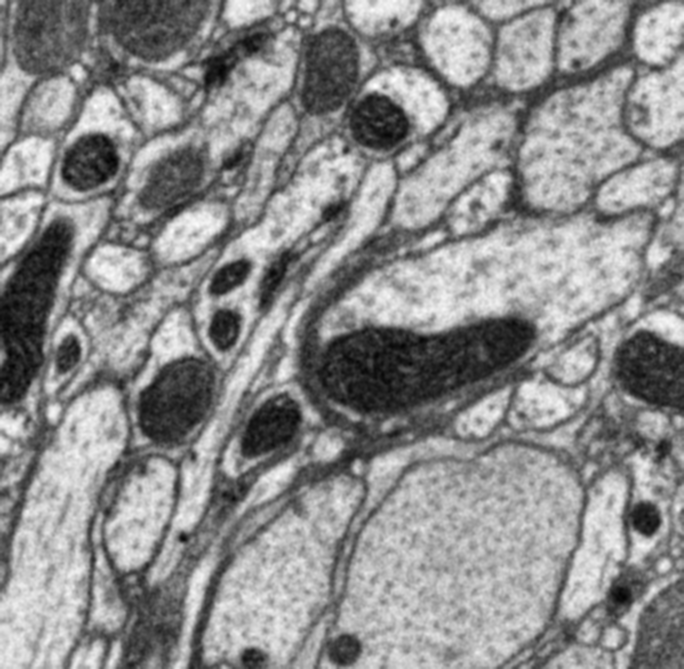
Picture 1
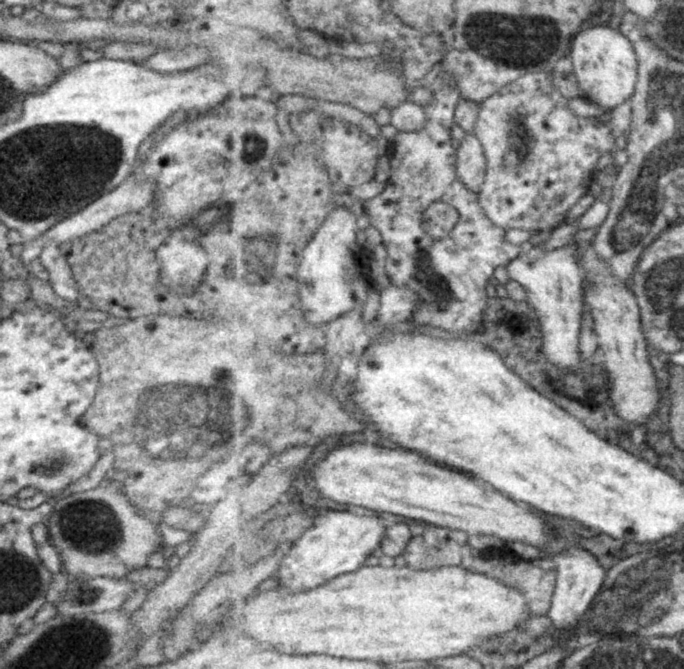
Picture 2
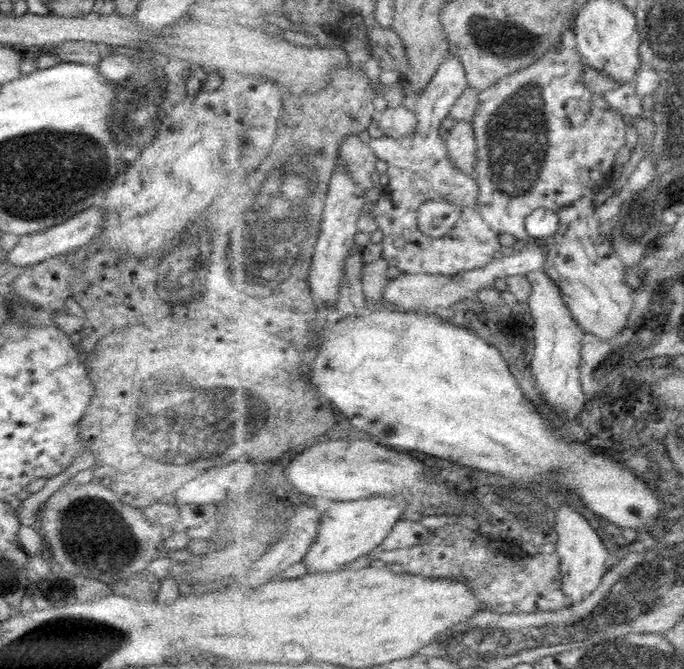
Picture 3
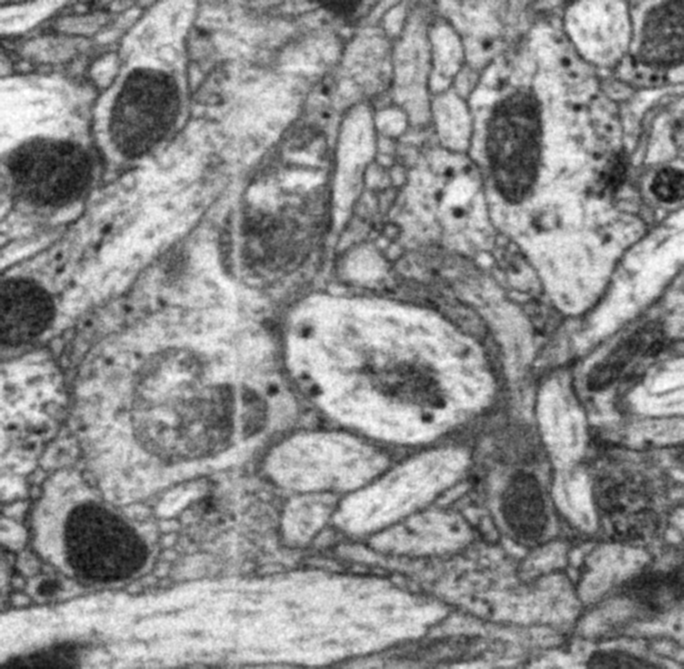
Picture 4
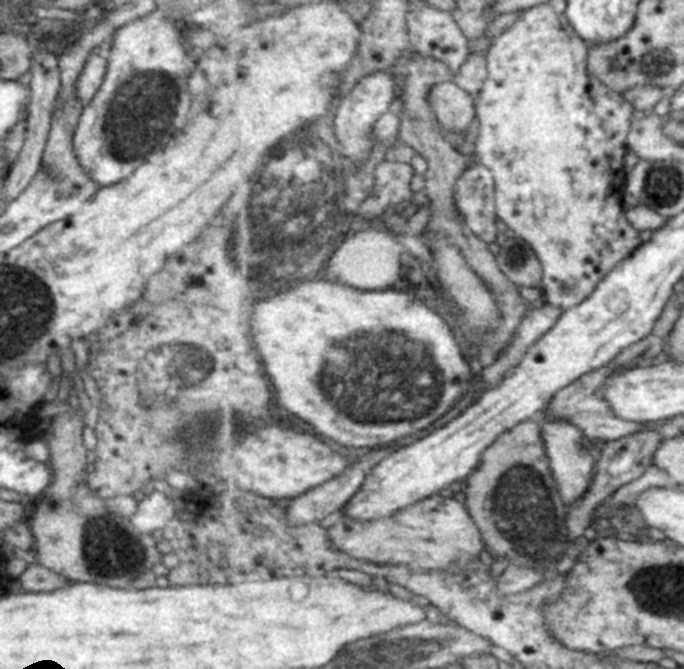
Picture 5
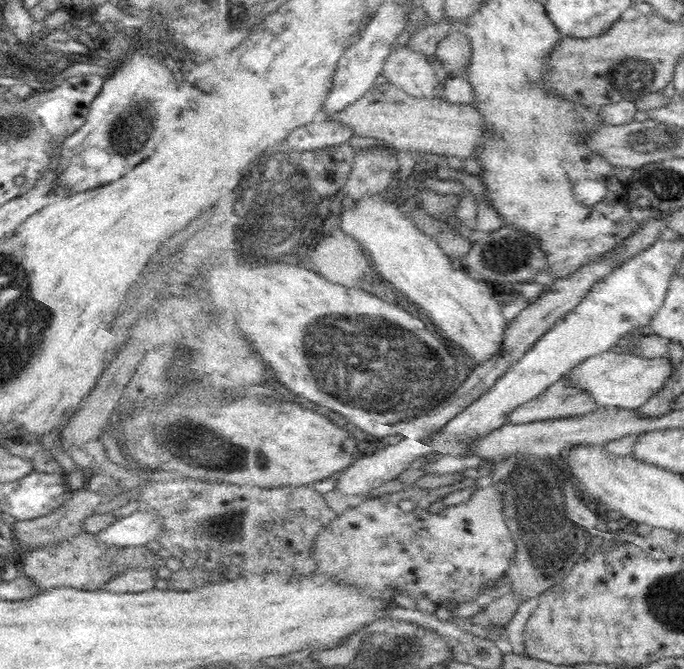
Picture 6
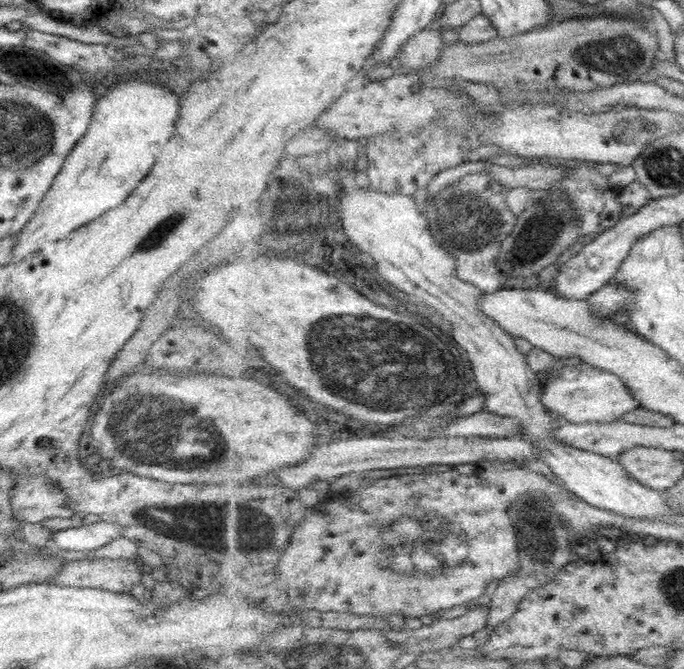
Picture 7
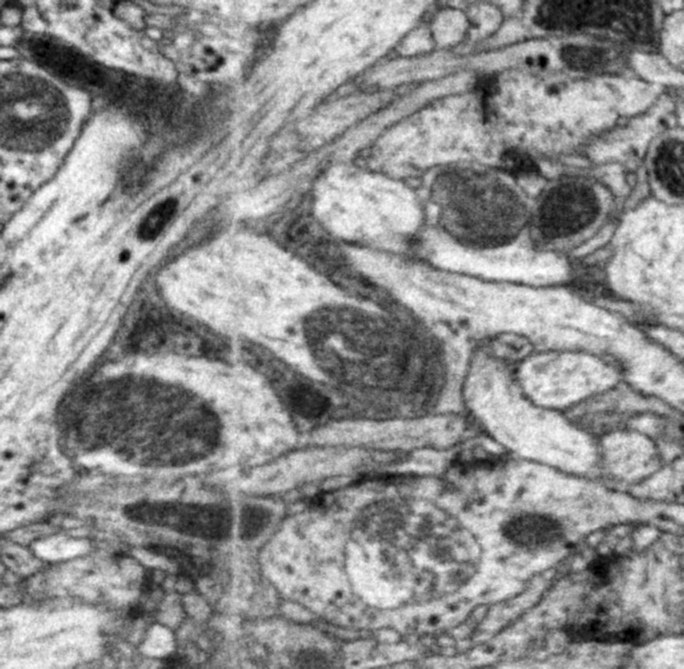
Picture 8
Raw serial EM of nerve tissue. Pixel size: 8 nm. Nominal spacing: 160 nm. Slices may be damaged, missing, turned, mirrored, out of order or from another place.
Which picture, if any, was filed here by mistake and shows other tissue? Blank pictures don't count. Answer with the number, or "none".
1

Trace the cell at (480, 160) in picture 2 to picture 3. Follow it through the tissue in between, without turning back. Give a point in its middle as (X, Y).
(463, 145)

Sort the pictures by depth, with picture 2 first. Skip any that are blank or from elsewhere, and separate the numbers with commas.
2, 3, 4, 5, 6, 7, 8

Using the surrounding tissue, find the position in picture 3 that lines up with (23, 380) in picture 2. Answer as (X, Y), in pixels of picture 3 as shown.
(28, 382)

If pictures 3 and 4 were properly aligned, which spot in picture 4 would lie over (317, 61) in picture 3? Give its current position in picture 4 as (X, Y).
(320, 63)

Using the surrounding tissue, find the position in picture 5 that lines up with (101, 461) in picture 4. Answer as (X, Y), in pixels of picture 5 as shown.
(105, 451)

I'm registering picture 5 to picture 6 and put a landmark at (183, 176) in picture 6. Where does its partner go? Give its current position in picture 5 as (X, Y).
(194, 178)

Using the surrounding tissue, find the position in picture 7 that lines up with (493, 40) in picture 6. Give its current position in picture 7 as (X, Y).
(505, 31)

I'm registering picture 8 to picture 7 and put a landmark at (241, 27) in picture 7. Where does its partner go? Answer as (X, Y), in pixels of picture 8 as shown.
(251, 30)

